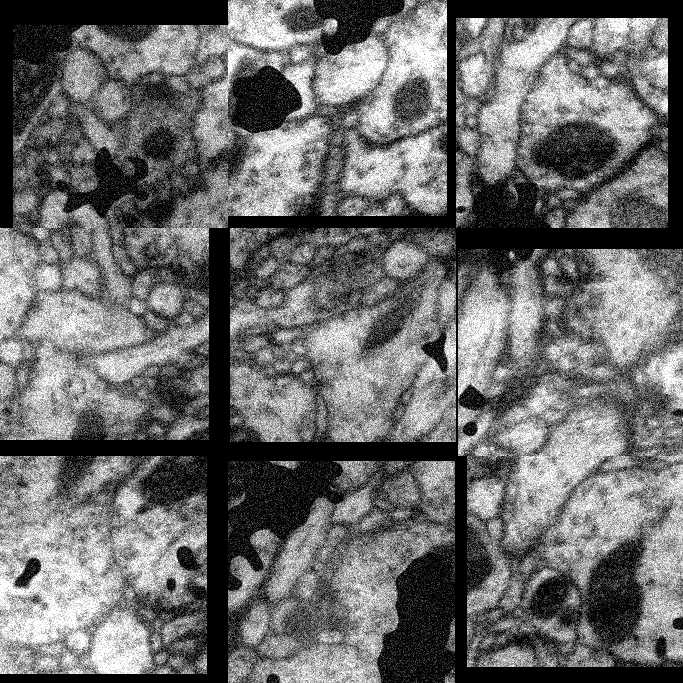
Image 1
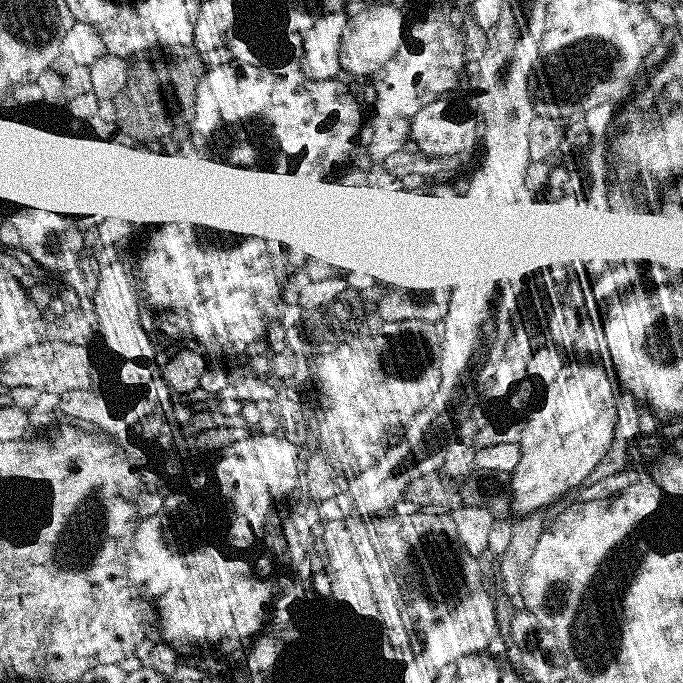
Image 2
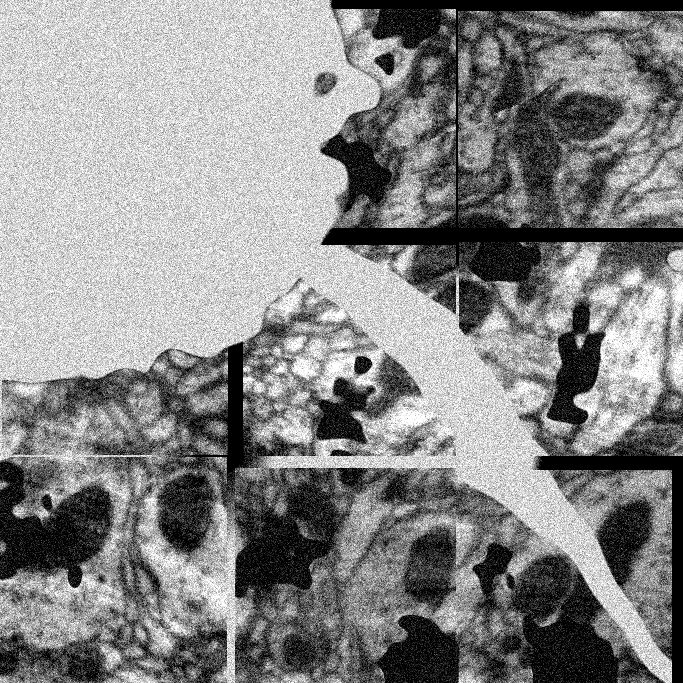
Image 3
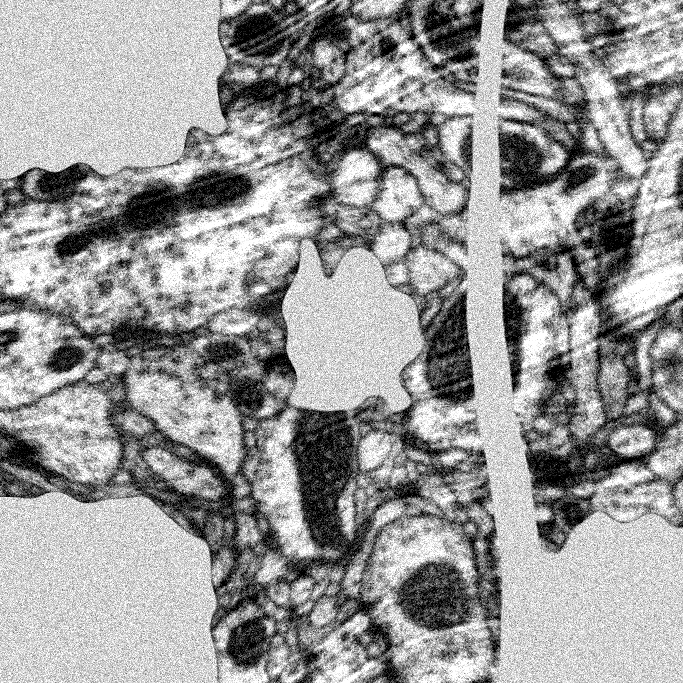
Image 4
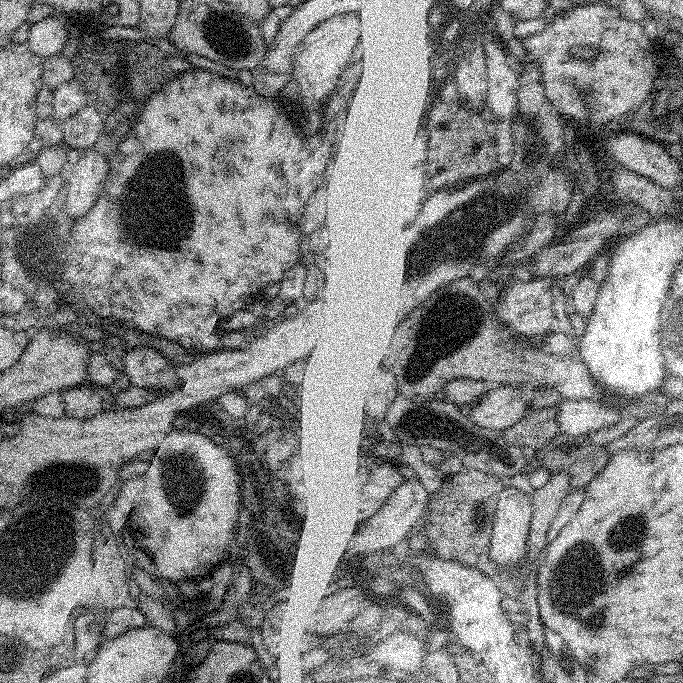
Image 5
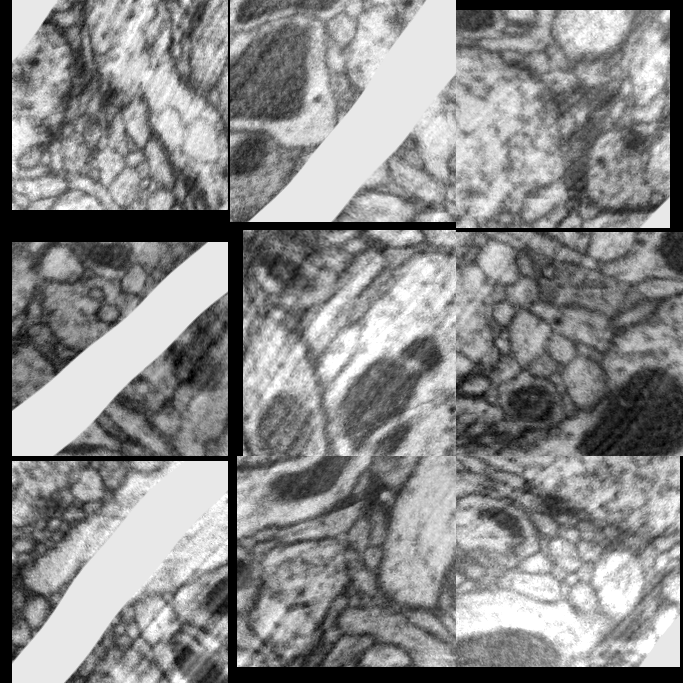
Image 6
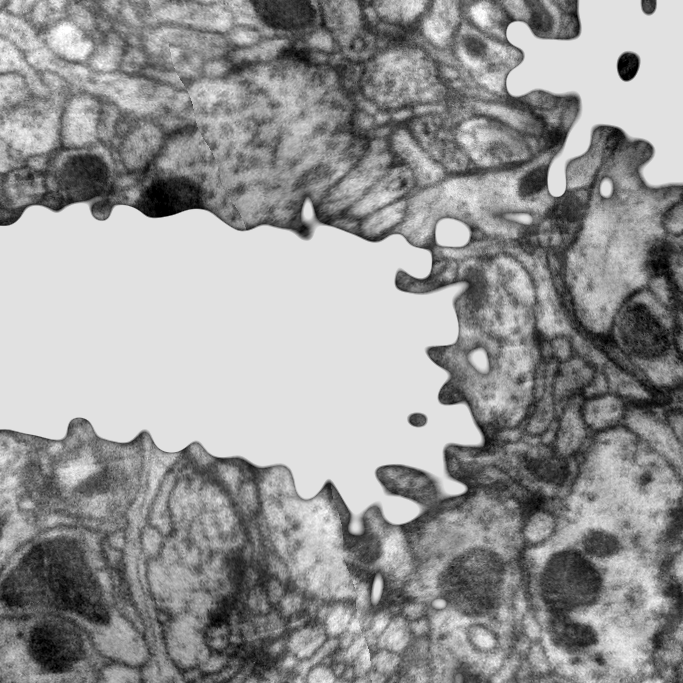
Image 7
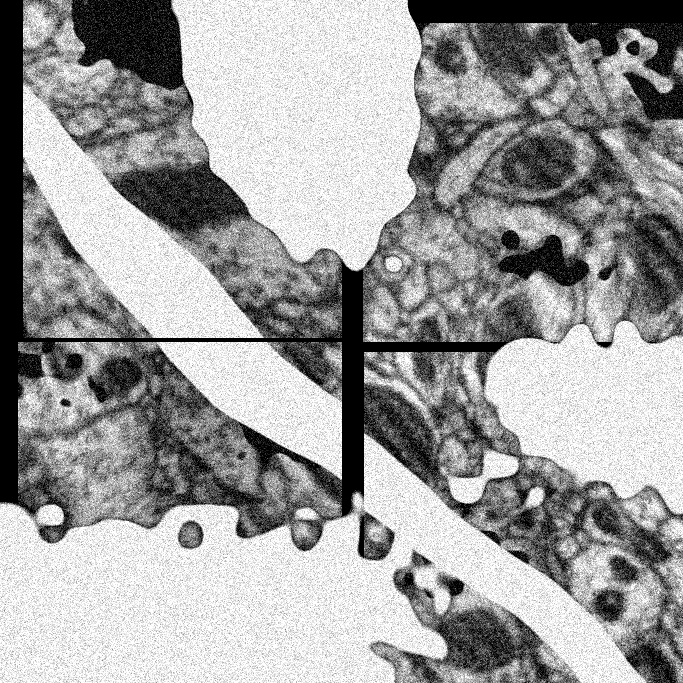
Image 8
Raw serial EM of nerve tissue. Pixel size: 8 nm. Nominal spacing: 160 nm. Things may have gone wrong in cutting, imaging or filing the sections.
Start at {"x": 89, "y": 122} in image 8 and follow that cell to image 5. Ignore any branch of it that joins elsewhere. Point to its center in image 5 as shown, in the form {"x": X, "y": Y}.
{"x": 66, "y": 101}

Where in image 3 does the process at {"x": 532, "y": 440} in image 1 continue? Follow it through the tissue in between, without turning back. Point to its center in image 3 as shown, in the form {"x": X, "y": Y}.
{"x": 523, "y": 398}

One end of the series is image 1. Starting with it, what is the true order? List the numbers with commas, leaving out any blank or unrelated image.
1, 2, 3, 5, 6, 7, 4, 8

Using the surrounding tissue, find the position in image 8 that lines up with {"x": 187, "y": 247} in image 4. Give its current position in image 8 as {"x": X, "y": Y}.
{"x": 250, "y": 231}

